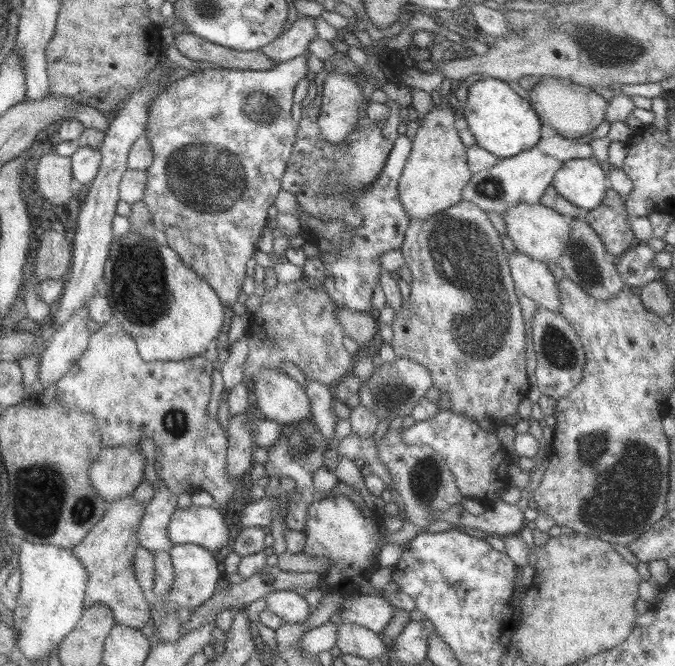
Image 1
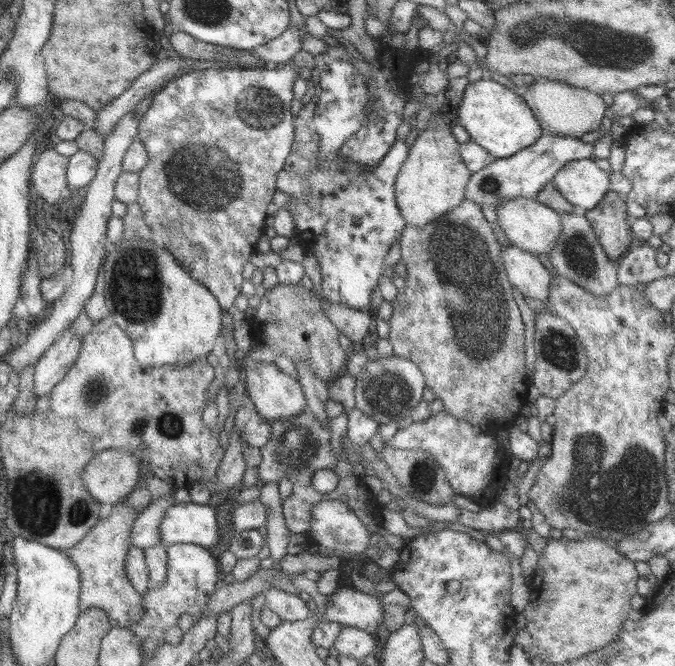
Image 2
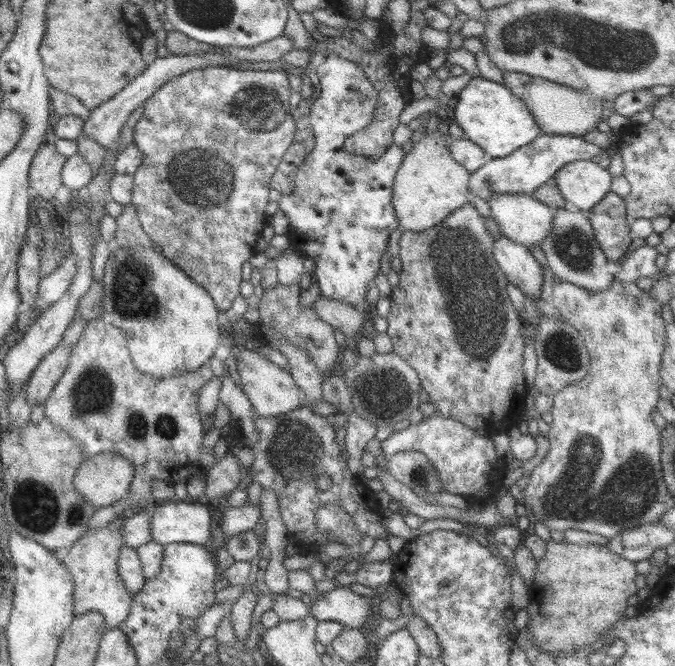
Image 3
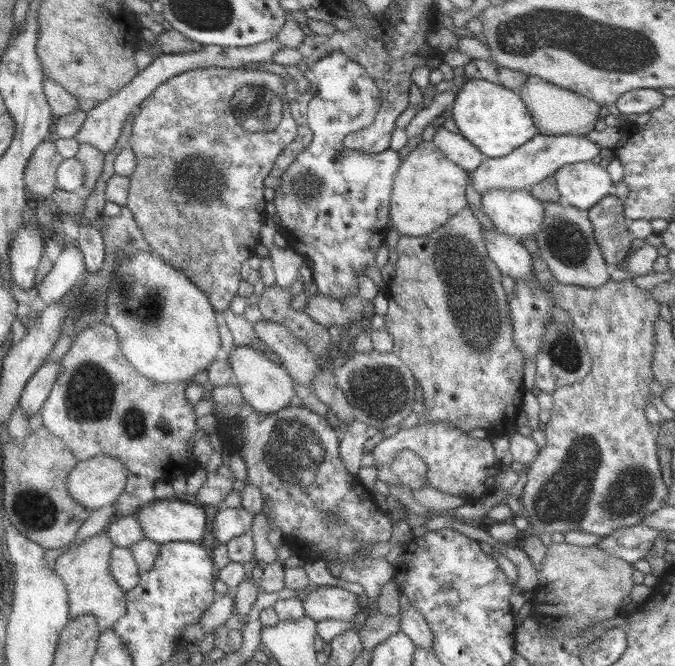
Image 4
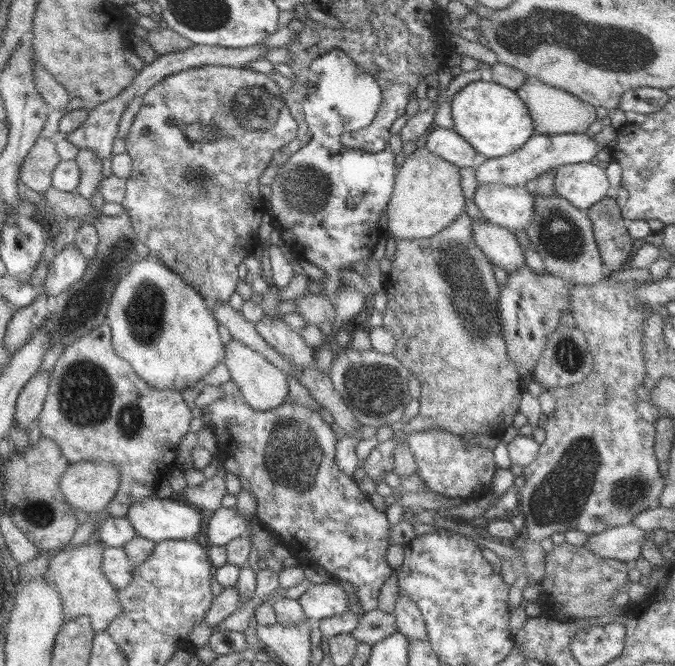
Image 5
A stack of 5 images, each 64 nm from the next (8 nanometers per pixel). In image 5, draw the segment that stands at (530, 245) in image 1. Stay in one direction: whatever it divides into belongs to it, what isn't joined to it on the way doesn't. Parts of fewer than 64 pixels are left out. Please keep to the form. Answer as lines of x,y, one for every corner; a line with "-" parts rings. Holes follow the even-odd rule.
479,185
473,191
473,204
485,221
515,234
534,220
533,195
523,186

